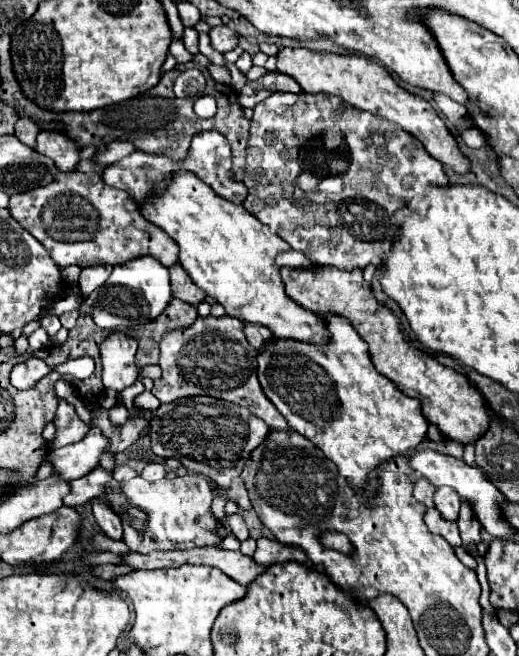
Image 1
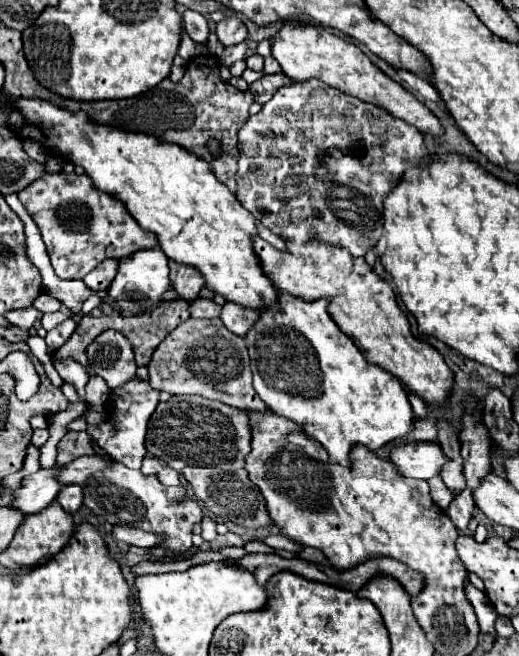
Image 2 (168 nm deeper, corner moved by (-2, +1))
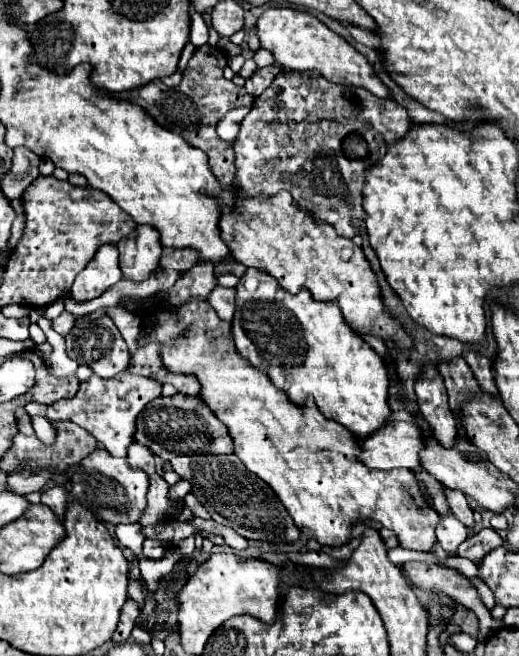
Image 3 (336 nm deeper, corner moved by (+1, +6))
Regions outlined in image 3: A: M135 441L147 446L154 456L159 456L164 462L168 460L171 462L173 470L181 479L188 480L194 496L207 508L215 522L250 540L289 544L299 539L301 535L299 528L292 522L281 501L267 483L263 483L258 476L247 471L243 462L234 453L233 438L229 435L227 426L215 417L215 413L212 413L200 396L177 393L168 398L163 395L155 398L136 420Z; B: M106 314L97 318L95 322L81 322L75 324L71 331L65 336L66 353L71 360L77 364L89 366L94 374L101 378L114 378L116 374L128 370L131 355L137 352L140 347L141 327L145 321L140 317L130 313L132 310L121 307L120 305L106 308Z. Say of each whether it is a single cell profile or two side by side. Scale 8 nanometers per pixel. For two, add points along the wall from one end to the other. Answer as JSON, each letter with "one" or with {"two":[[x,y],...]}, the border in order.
{"A":{"two":[[234,453],[179,454],[169,460]]},"B":{"two":[[105,315],[110,318],[120,332],[130,355]]}}

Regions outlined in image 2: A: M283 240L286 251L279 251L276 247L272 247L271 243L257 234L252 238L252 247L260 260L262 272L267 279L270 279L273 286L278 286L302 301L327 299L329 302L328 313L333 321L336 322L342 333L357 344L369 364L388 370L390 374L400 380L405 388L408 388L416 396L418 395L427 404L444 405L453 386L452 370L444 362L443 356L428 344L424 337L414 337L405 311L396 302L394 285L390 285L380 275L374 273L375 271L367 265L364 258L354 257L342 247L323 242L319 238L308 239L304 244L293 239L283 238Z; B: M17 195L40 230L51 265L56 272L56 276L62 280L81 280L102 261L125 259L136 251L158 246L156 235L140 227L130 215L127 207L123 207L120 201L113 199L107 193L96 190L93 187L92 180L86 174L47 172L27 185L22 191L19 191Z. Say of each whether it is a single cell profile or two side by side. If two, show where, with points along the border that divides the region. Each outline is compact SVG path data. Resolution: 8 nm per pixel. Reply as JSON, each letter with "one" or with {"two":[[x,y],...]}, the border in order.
{"A":"one","B":"one"}

